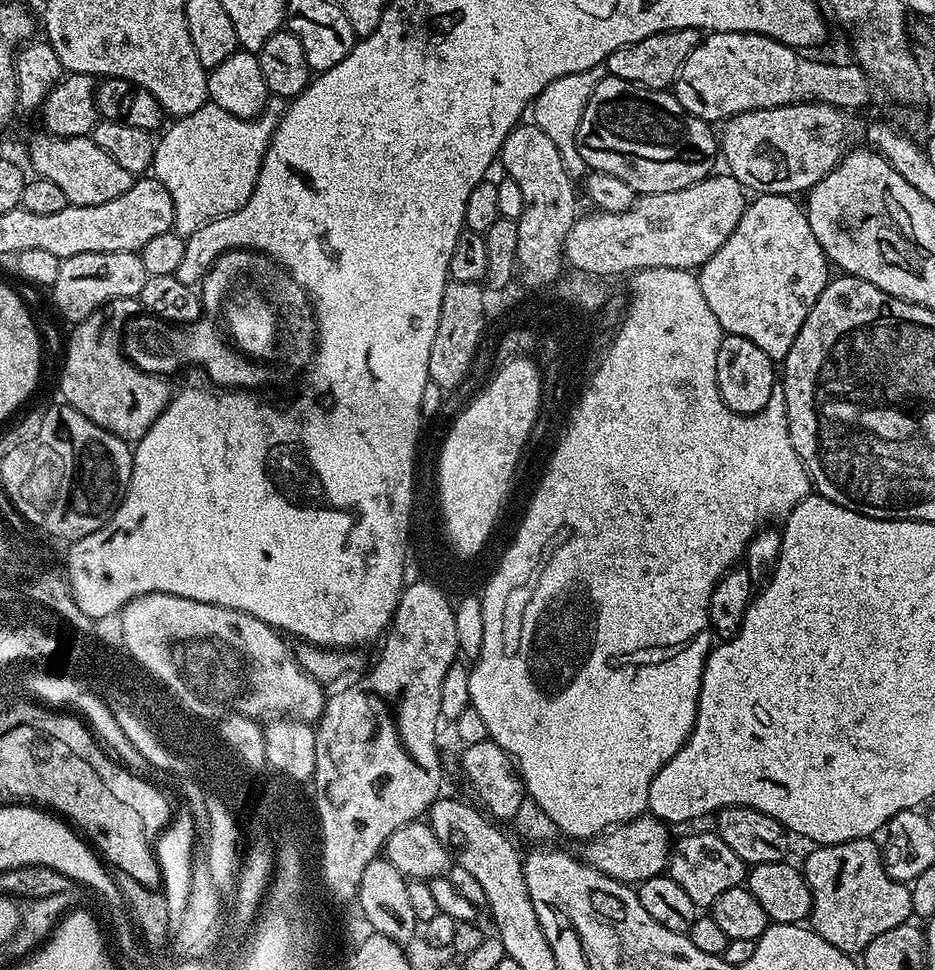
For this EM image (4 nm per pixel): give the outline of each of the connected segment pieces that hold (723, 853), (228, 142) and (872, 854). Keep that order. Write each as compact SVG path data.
M715 830L692 832L671 845L666 875L686 890L690 902L694 902L697 909L708 910L726 890L734 890L745 883L746 865L734 850L730 850L730 846L726 846L726 842L722 842Z
M209 102L194 110L194 114L171 123L159 133L150 172L170 190L170 202L174 202L172 227L179 236L187 238L211 220L246 206L250 194L254 194L278 116L265 110L252 120L243 120Z
M875 839L821 844L811 850L802 863L812 895L810 927L830 946L838 946L840 952L860 954L878 934L886 934L886 930L913 919L910 887L886 874L882 848Z

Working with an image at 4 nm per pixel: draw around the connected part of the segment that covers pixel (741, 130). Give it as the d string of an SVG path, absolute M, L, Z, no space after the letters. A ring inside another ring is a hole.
M809 102L807 104L787 104L777 108L755 108L749 112L740 112L723 121L721 132L718 132L718 152L728 163L727 171L745 190L766 196L795 197L796 192L807 193L830 170L840 165L840 159L849 151L847 111L829 104Z

